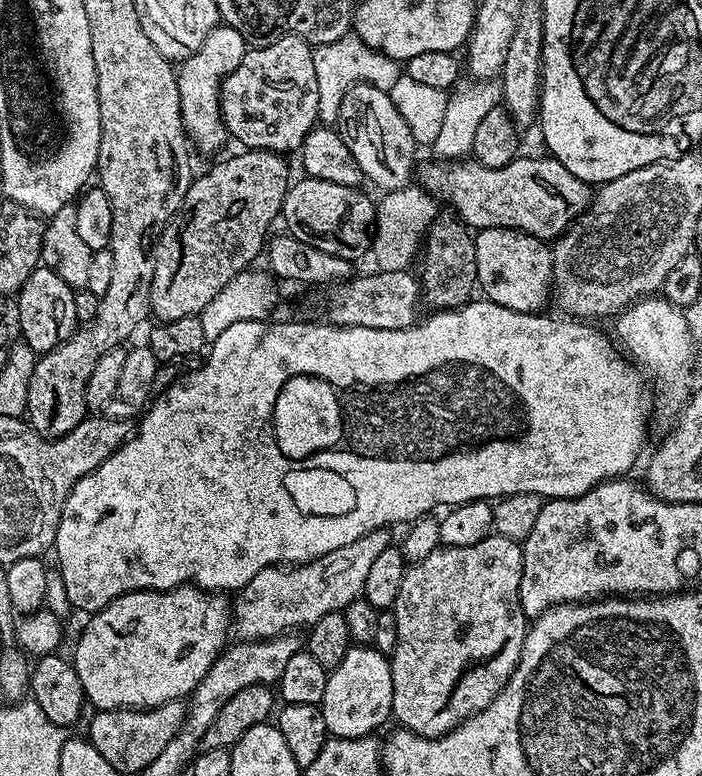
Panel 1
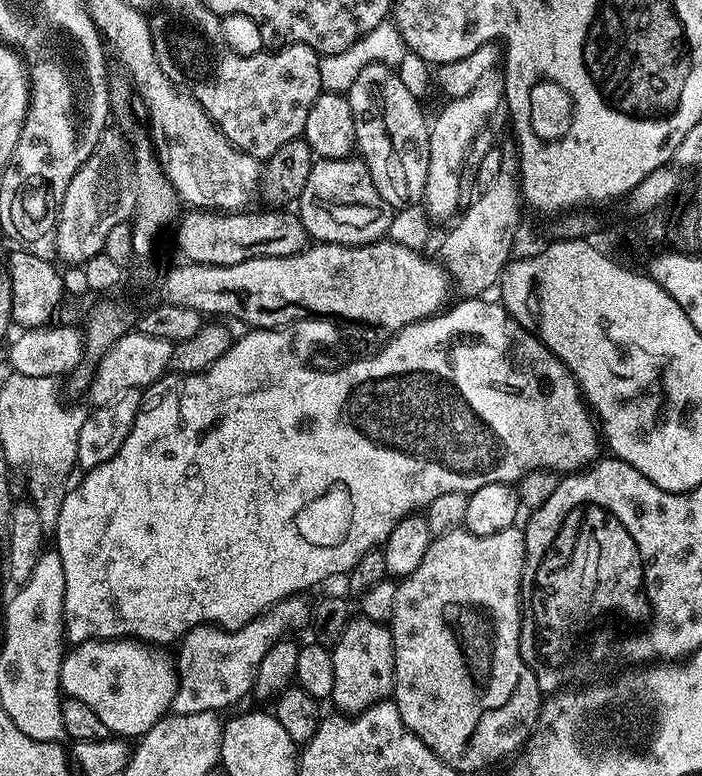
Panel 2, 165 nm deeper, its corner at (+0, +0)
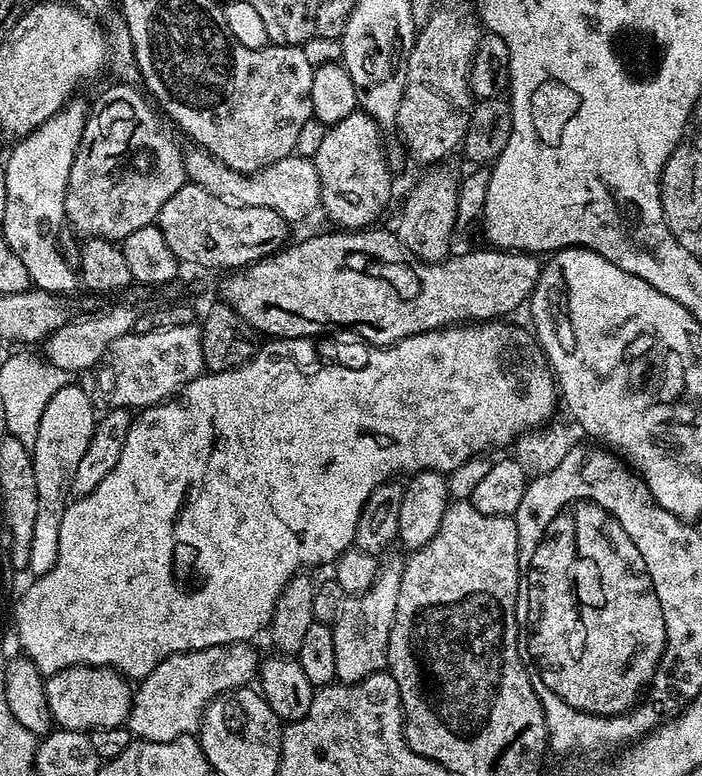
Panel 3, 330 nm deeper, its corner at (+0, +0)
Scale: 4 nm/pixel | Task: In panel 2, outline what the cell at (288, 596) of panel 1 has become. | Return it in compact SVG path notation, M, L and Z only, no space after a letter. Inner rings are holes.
M299 595L279 600L272 607L264 609L259 616L246 622L233 632L215 624L199 624L184 633L180 644L180 656L176 660L178 686L174 694L171 711L182 714L199 712L219 713L220 708L236 704L244 695L253 691L256 683L256 670L262 658L279 640L285 639L295 628L309 623L310 604Z

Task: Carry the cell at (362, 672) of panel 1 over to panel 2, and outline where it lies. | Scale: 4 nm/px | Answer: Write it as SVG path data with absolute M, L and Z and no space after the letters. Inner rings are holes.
M363 614L348 621L342 638L331 649L334 662L334 690L330 697L337 713L349 718L370 706L383 704L393 695L396 687L392 629L388 624L379 624Z

